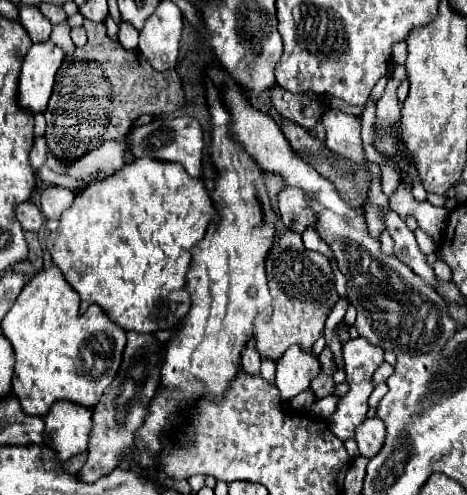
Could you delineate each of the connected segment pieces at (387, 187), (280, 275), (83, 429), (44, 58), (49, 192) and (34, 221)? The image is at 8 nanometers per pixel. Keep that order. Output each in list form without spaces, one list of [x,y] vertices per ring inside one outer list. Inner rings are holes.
[[[381,165],[381,173],[383,173],[383,193],[389,197],[391,191],[395,191],[397,183],[401,181],[401,175],[391,165]]]
[[[285,231],[275,237],[275,243],[267,253],[265,273],[269,291],[273,295],[273,313],[269,317],[255,317],[255,339],[261,357],[271,357],[277,361],[285,349],[295,343],[303,349],[311,349],[325,327],[327,315],[339,299],[327,257],[305,249],[299,233]]]
[[[57,401],[45,415],[45,427],[47,447],[57,451],[59,461],[65,461],[87,449],[91,409],[71,401]]]
[[[51,41],[35,43],[23,57],[19,75],[19,103],[31,113],[45,111],[53,91],[55,73],[65,59],[65,51]]]
[[[49,187],[41,193],[41,211],[47,219],[59,219],[61,213],[71,207],[75,193],[65,187]]]
[[[25,201],[17,207],[17,219],[25,231],[39,231],[45,223],[41,211],[31,201]]]

